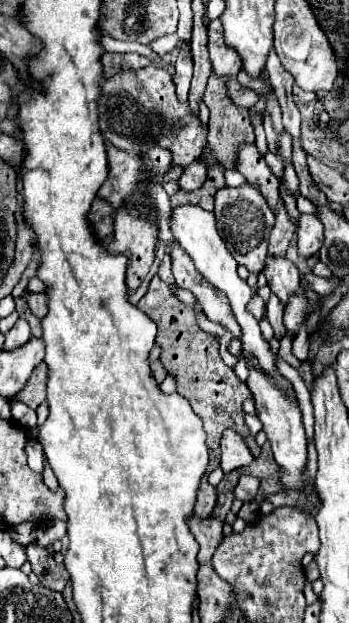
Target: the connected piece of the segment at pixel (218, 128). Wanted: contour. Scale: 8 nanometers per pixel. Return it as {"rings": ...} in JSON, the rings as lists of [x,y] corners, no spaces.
{"rings":[[[215,74],[209,76],[207,88],[205,88],[205,96],[203,102],[209,106],[211,110],[211,118],[209,118],[209,134],[207,134],[207,142],[209,148],[213,150],[215,158],[219,160],[219,164],[223,164],[225,168],[233,168],[235,162],[235,152],[239,148],[241,142],[253,142],[255,140],[255,132],[251,126],[251,118],[249,112],[245,108],[233,106],[233,102],[229,102],[227,94],[225,94],[225,82],[227,78],[217,78]]]}

